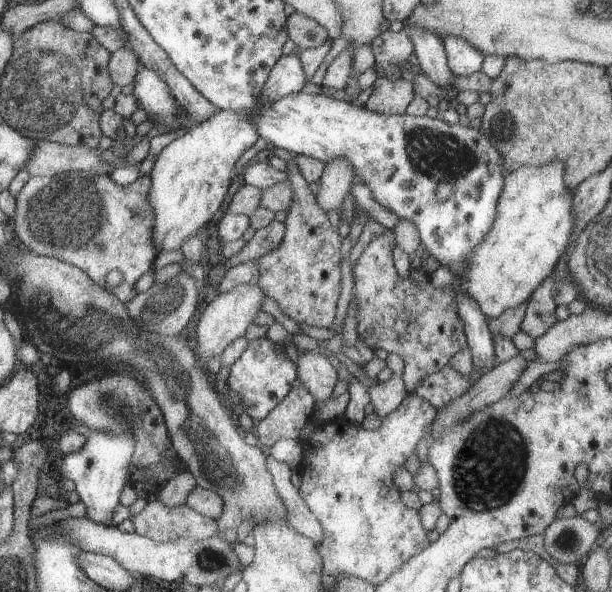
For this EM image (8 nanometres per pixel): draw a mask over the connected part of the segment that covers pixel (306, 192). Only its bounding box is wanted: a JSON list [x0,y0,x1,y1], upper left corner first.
[256,159,342,328]

